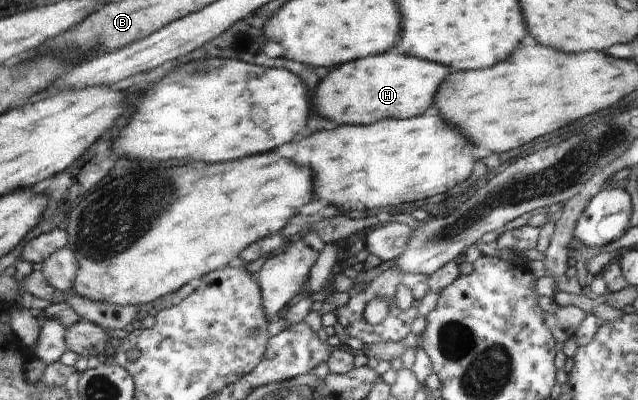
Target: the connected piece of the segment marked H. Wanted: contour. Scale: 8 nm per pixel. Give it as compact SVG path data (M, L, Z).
M390 51L334 68L317 85L315 109L319 118L339 125L370 125L387 118L419 116L431 110L435 93L451 72L448 66Z

